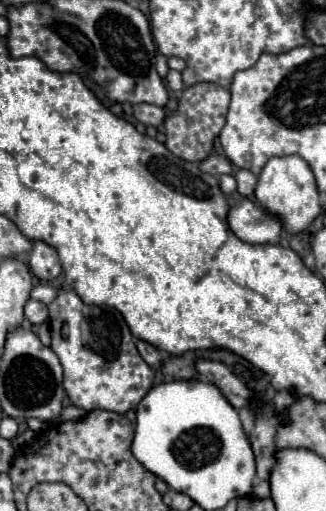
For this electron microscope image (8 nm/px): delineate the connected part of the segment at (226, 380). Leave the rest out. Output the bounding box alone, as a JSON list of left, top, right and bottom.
[196,359,250,407]

